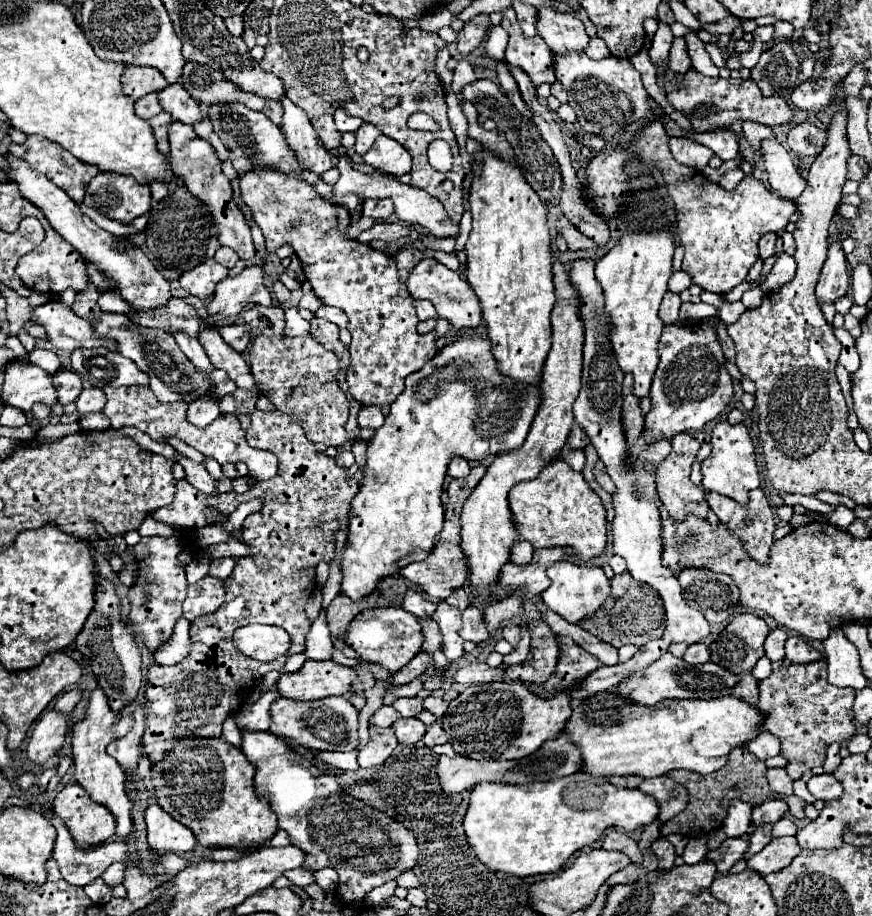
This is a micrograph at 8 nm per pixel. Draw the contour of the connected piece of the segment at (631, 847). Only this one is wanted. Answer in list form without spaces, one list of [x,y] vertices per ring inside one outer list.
[[[611,830],[611,832],[603,838],[601,848],[623,852],[623,854],[627,854],[627,856],[631,858],[631,862],[635,862],[635,864],[639,864],[641,858],[643,858],[641,852],[639,852],[639,848],[637,848],[637,842],[635,842],[633,838],[629,838],[625,832],[617,832],[617,830]]]

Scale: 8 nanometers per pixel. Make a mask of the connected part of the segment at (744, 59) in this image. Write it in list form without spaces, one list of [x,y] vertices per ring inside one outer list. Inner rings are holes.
[[[753,41],[751,50],[749,52],[743,52],[739,56],[739,60],[743,67],[749,70],[755,67],[765,46],[769,47],[770,43],[769,42],[761,43]]]

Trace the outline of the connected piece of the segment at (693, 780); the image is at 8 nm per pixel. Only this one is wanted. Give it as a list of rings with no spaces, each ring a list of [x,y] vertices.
[[[735,748],[735,750],[729,754],[729,762],[727,762],[721,770],[711,772],[711,774],[705,774],[705,776],[703,776],[703,774],[695,774],[695,772],[683,772],[683,776],[681,776],[677,770],[671,772],[669,776],[675,778],[677,782],[681,782],[681,784],[689,790],[689,804],[687,804],[687,808],[685,808],[679,816],[671,818],[671,820],[663,826],[661,834],[667,836],[667,834],[675,832],[675,834],[683,834],[683,836],[687,836],[687,838],[709,836],[711,832],[715,832],[717,828],[723,826],[723,820],[725,820],[725,816],[727,816],[729,802],[731,802],[733,798],[743,800],[743,802],[751,802],[751,804],[763,804],[763,802],[767,802],[767,800],[779,798],[779,800],[785,800],[785,802],[787,802],[789,812],[791,812],[791,816],[793,816],[795,820],[805,820],[805,810],[803,810],[803,808],[805,808],[805,800],[797,798],[795,794],[791,794],[791,796],[771,794],[771,788],[769,788],[769,784],[767,784],[765,772],[767,772],[765,762],[759,760],[759,758],[755,758],[755,754],[751,754],[751,752],[743,750],[743,748]]]

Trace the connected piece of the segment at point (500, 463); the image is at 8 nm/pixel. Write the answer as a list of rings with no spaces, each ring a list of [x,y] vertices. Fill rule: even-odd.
[[[553,256],[553,284],[557,302],[551,312],[553,324],[553,346],[547,356],[543,368],[543,382],[541,390],[541,404],[537,416],[531,424],[525,444],[519,450],[509,450],[495,456],[493,464],[487,468],[487,474],[481,478],[477,488],[467,498],[463,512],[461,512],[461,548],[465,552],[469,564],[469,580],[475,594],[487,596],[497,592],[501,596],[507,594],[507,588],[501,588],[497,582],[499,570],[503,564],[509,562],[509,550],[517,542],[517,530],[511,522],[511,510],[507,504],[509,490],[521,480],[533,480],[547,466],[555,454],[559,454],[565,446],[565,438],[575,422],[573,418],[573,402],[581,388],[581,364],[583,364],[583,322],[579,320],[579,292],[571,286],[569,274],[561,264],[559,256]]]

